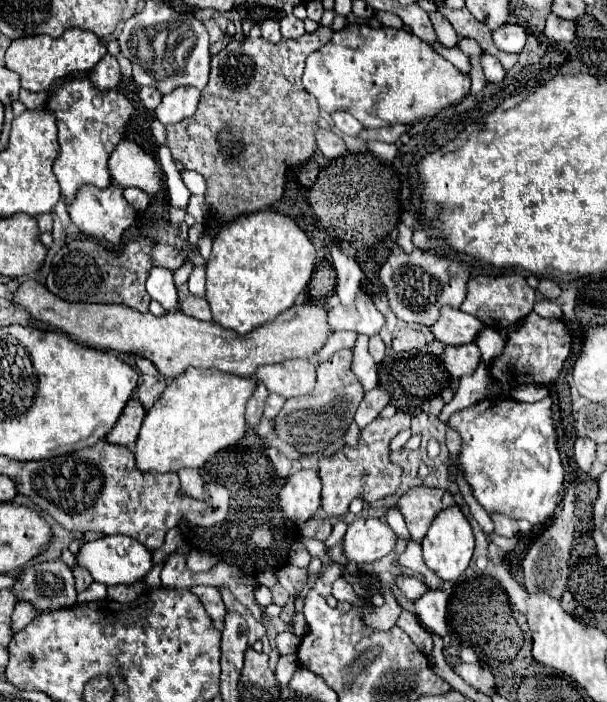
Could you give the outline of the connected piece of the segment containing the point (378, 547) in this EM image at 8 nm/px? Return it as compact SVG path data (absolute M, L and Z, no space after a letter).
M354 519L342 537L346 559L370 563L394 551L396 533L382 519Z

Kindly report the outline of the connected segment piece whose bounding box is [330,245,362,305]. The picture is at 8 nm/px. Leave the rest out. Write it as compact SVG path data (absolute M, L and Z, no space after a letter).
M330 245L330 253L332 253L332 263L334 269L338 273L338 285L336 285L336 293L340 297L340 301L344 305L352 305L356 291L360 287L360 277L362 271L356 265L356 261L352 257L346 257L336 245Z

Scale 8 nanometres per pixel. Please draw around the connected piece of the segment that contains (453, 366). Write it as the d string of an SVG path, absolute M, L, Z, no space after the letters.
M474 343L444 347L444 367L452 377L474 373L480 363L480 351Z

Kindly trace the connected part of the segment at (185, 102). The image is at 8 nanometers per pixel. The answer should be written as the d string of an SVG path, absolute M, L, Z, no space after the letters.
M176 87L172 93L162 97L160 107L156 109L156 117L164 123L178 123L194 115L196 105L200 101L200 91L194 87Z

